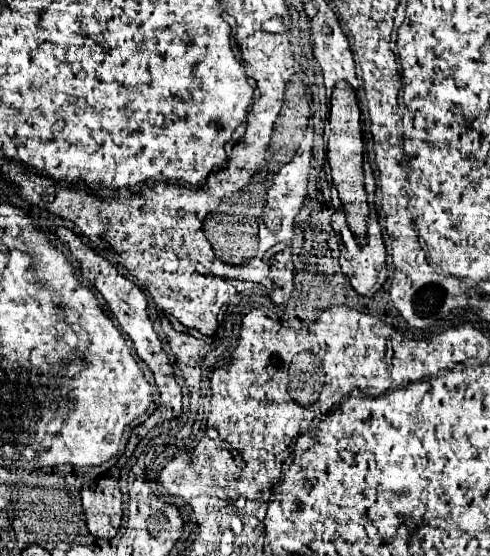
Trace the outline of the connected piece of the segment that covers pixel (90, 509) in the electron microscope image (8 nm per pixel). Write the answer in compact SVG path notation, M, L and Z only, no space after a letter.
M105 478L99 484L87 484L81 490L81 502L91 536L111 540L121 526L121 492L117 478Z

